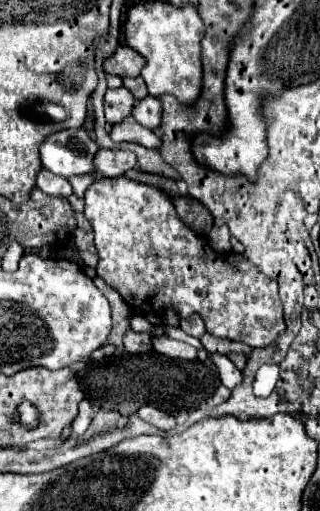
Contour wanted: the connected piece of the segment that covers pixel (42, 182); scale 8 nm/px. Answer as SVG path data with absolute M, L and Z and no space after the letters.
M42 169L38 173L36 187L40 191L44 191L46 195L50 195L50 197L64 197L64 199L68 199L72 195L72 187L70 187L68 179L62 179L58 175L50 175L50 171L46 171L46 169Z

